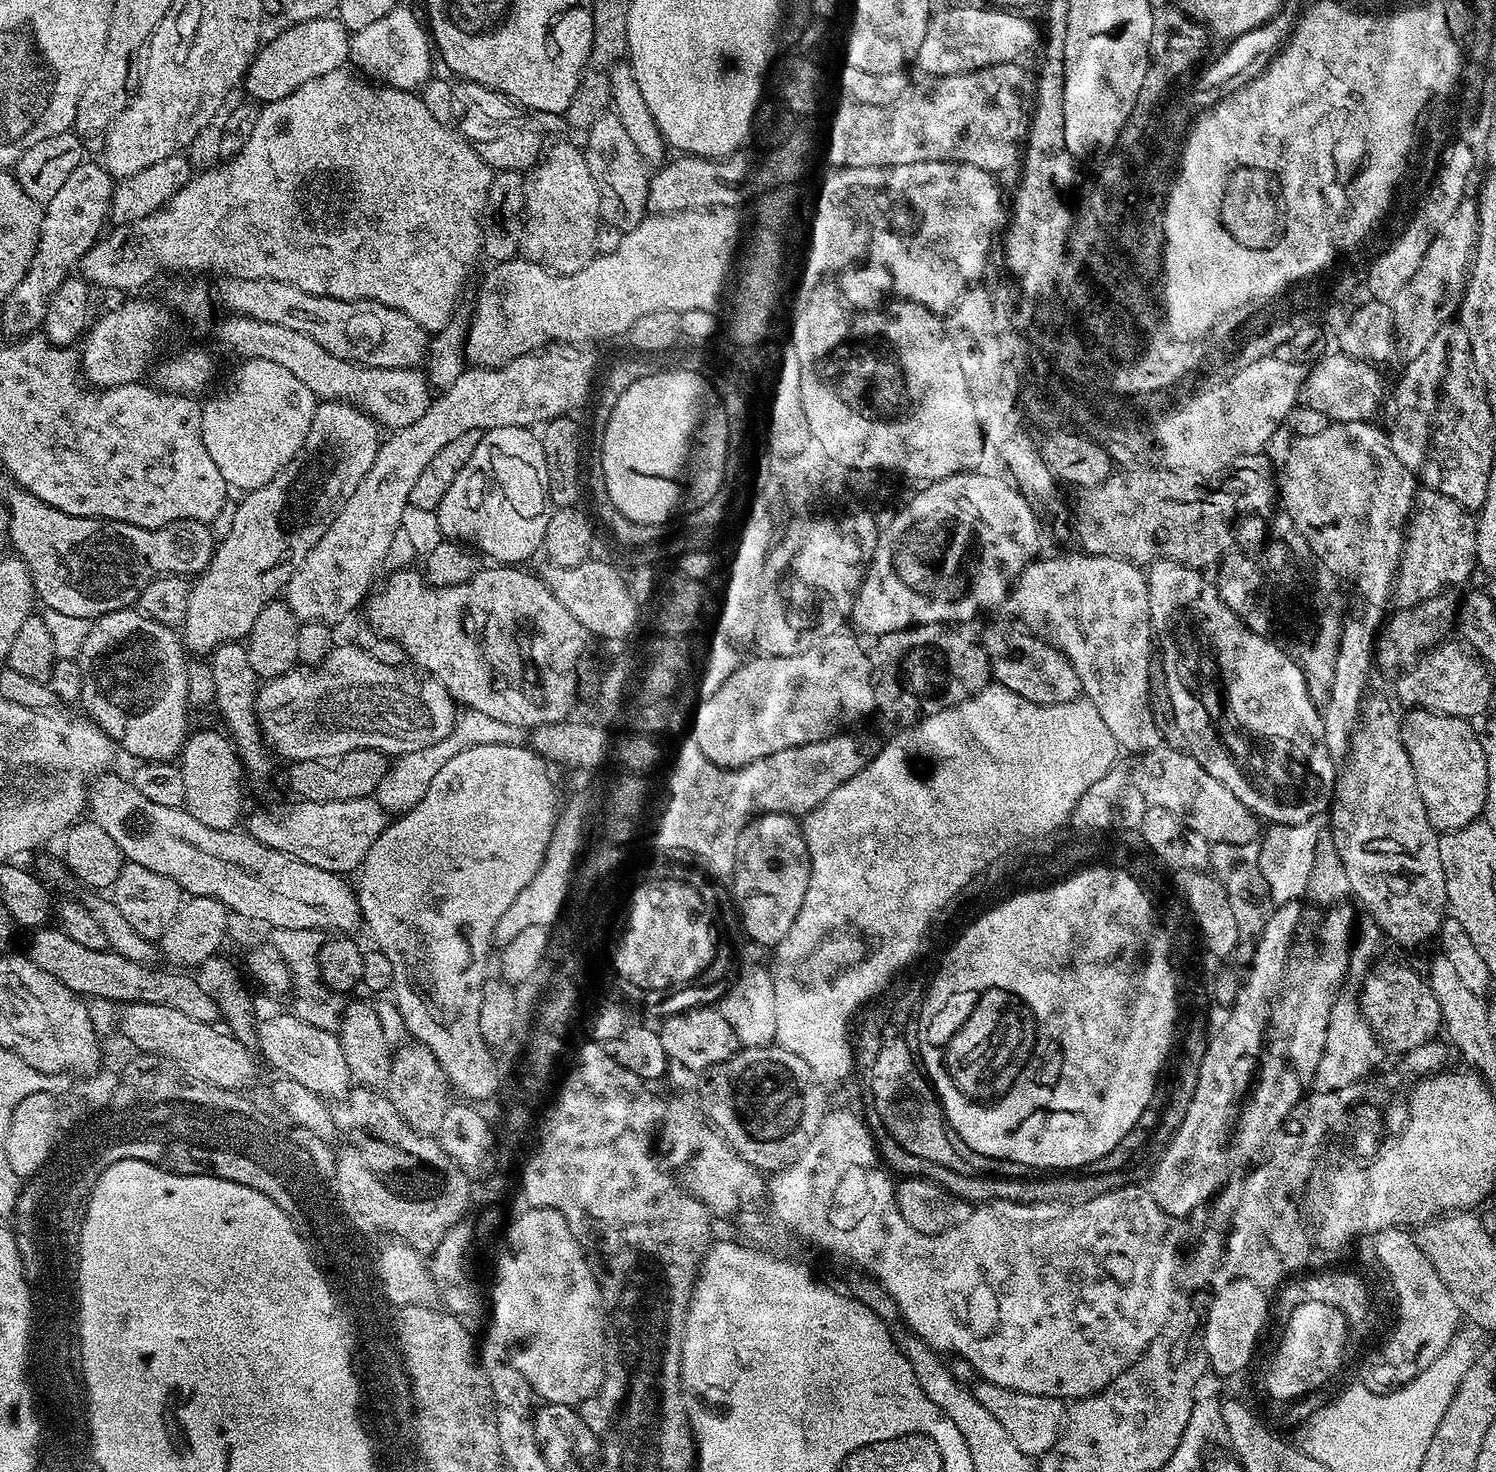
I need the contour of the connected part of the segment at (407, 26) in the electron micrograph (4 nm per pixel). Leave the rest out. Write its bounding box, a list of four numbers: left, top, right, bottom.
[349,4,434,91]

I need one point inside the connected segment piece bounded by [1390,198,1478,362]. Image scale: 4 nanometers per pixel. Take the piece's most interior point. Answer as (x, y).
(1432, 298)

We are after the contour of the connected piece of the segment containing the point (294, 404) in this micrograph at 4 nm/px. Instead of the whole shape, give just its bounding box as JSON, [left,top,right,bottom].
[200,360,318,490]

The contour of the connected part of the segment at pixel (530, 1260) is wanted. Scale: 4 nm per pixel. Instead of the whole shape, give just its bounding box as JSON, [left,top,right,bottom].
[490,1208,604,1406]

